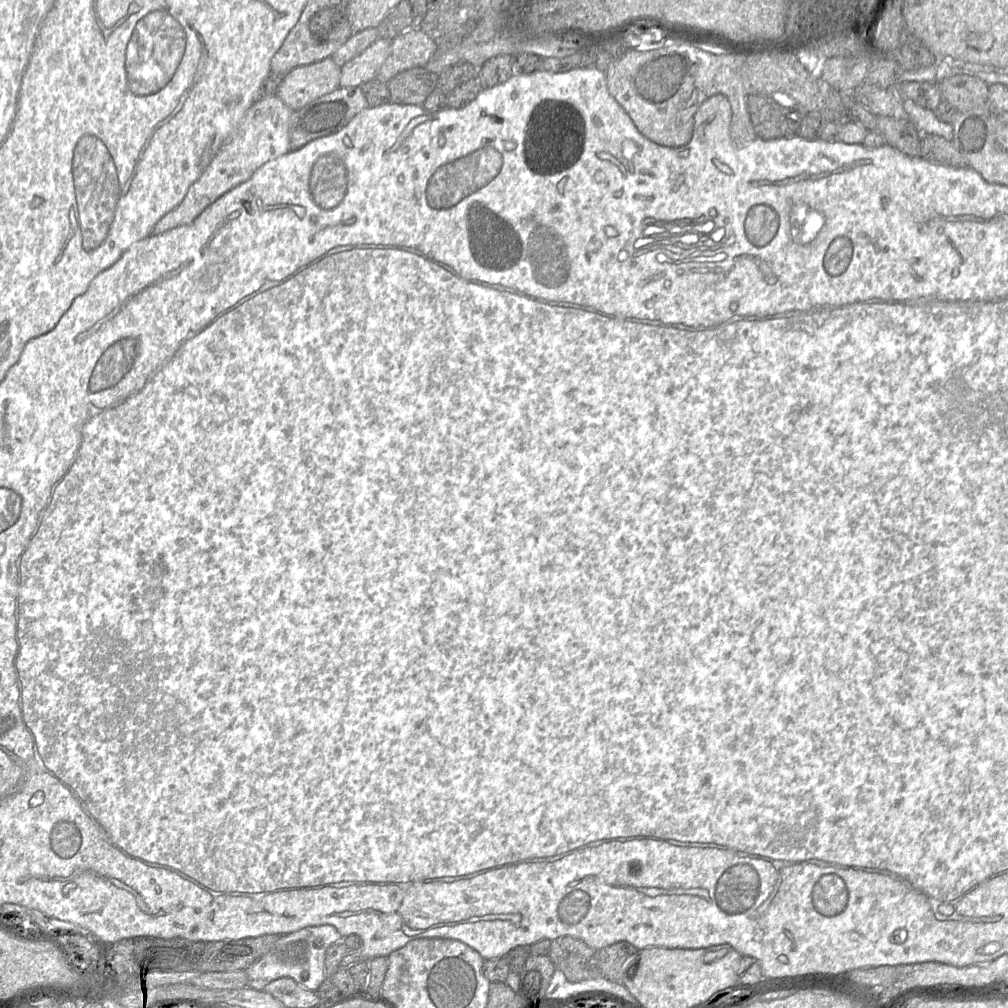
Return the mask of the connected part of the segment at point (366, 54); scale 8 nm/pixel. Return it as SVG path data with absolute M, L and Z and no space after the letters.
M378 38L361 54L341 67L340 87L362 86L375 79L384 64L392 39Z

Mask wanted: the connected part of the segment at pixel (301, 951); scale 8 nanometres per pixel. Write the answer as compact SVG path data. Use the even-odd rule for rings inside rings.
M331 925L308 926L289 934L281 935L273 948L245 969L248 986L263 990L278 978L291 978L304 988L315 992L325 979L324 961L329 946L342 940L341 934Z

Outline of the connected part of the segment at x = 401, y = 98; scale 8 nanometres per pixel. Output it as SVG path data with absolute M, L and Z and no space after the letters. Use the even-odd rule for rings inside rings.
M415 67L398 73L387 82L390 102L422 105L436 89L438 75L424 67Z

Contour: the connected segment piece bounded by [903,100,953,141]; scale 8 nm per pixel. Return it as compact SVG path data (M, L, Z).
M903 100L903 106L908 114L908 120L922 135L938 135L948 141L953 139L951 123L939 120L934 112L924 108L911 100Z

